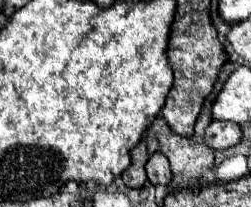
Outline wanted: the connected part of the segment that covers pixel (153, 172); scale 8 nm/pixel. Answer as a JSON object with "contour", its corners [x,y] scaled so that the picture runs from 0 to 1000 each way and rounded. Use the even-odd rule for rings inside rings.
{"contour":[[[618,734],[594,783],[586,783],[586,860],[602,870],[610,899],[649,899],[657,860],[681,860],[681,812],[673,812],[673,773],[657,763],[649,734]]]}

